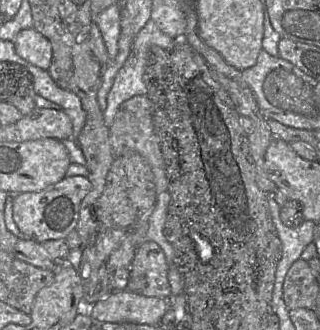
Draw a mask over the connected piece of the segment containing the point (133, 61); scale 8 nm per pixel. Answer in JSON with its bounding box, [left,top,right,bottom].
[103,37,146,128]

